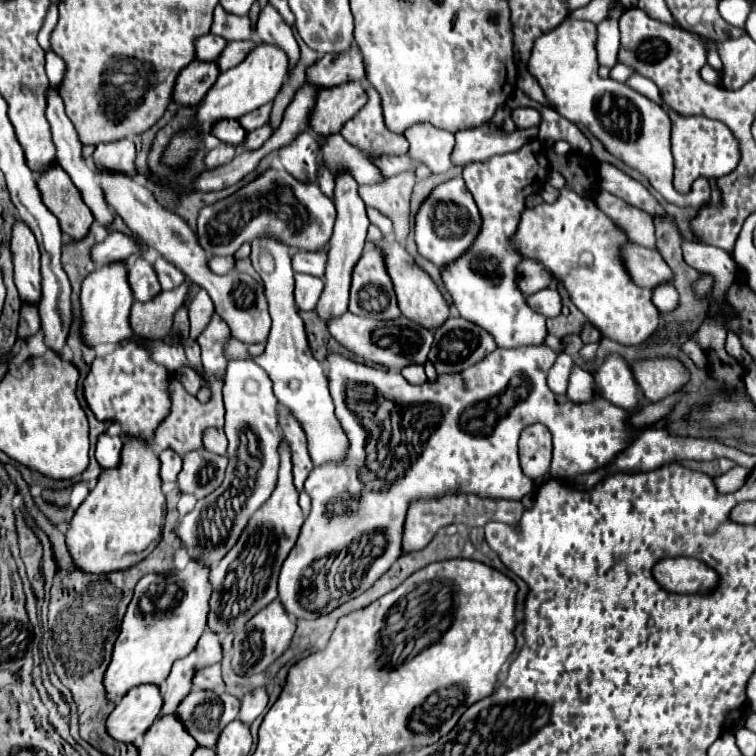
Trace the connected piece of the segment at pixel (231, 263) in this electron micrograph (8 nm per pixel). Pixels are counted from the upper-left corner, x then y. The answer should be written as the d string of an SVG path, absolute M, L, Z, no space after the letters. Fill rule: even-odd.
M220 256L211 258L208 261L208 267L218 275L224 275L232 271L235 267L235 260L233 256Z

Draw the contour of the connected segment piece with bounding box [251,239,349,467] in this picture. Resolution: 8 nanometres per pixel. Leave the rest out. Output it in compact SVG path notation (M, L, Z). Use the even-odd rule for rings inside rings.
M253 239L251 243L251 261L255 271L261 275L265 283L265 295L269 301L269 313L273 319L273 327L269 333L269 339L265 343L263 355L255 357L255 361L267 371L267 375L273 381L273 393L277 401L291 409L295 419L301 423L305 435L307 435L307 449L311 455L311 461L315 467L321 467L325 463L343 463L347 457L347 435L335 417L333 401L327 389L327 377L323 373L323 367L319 361L313 359L303 321L297 313L297 305L293 301L293 269L291 269L291 257L289 247L283 245L277 239Z

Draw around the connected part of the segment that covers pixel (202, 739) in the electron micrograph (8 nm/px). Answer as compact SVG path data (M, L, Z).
M191 691L185 701L179 705L177 715L185 723L185 729L195 737L195 741L203 747L215 747L221 729L233 721L239 713L241 701L229 693L215 693L215 691Z

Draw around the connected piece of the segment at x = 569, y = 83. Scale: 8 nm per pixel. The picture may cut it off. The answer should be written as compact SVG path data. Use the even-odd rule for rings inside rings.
M565 19L559 27L535 39L529 59L529 73L539 81L551 107L571 123L585 125L611 155L639 171L651 183L651 187L659 191L669 203L693 209L709 205L711 186L710 180L705 177L696 179L687 195L679 195L673 189L673 157L669 143L671 125L667 113L657 103L629 89L627 85L613 79L601 79L597 75L595 41L595 25L577 19ZM607 95L611 99L605 101L603 107L603 97Z

